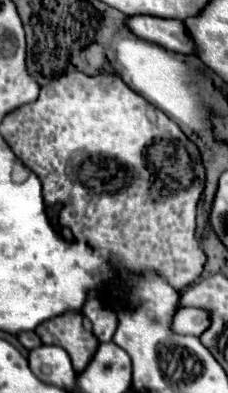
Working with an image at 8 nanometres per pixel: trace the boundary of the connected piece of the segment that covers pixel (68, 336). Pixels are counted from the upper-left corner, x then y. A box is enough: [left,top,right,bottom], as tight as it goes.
[36,311,98,373]

